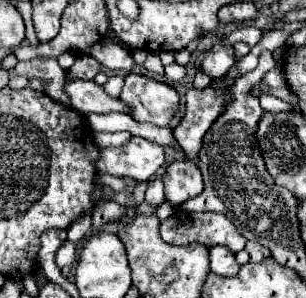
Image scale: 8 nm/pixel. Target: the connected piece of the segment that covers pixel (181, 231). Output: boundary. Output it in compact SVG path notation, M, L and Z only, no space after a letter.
M175 213L161 221L161 239L171 245L201 243L205 247L225 245L233 253L241 251L247 243L237 227L221 213Z

